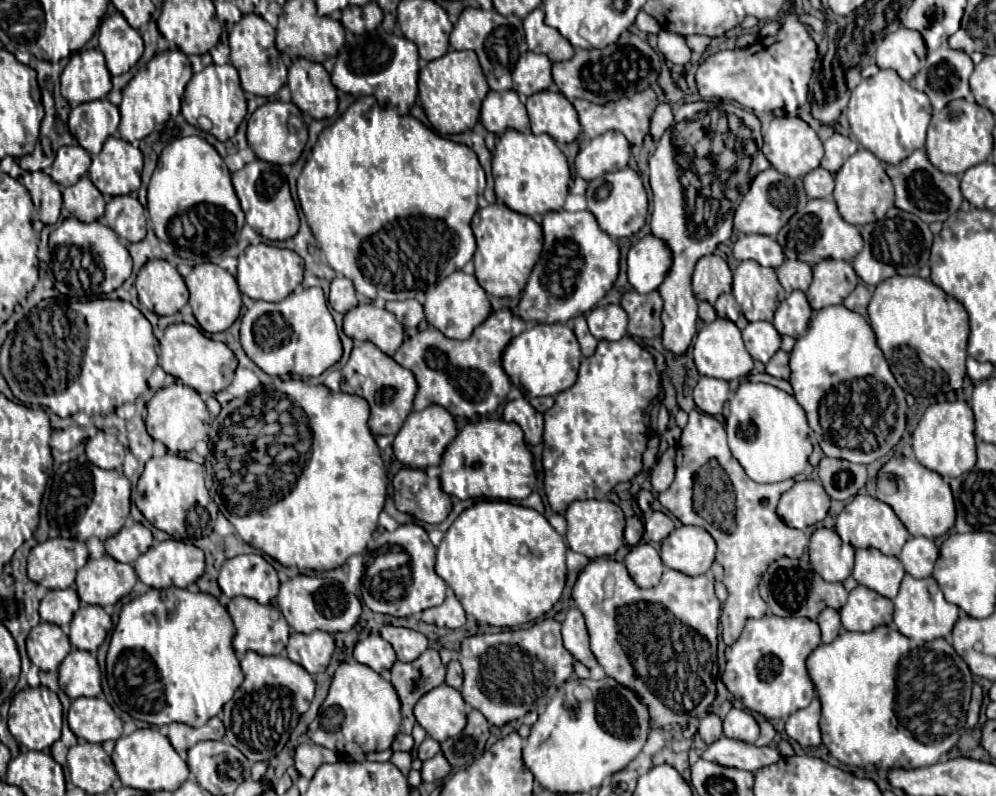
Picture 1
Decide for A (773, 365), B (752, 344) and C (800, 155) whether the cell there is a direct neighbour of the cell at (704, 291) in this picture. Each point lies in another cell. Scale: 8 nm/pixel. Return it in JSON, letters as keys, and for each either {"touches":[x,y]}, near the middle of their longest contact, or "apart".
{"A":"apart","B":"apart","C":"apart"}

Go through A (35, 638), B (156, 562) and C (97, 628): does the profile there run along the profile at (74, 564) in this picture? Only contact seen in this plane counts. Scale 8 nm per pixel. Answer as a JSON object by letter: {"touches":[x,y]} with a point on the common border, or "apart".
{"A":"apart","B":"apart","C":"apart"}

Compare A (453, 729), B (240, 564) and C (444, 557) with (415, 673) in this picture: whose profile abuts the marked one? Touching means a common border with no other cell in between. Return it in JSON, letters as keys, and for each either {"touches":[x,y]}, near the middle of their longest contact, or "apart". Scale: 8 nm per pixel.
{"A":{"touches":[419,699]},"B":"apart","C":"apart"}

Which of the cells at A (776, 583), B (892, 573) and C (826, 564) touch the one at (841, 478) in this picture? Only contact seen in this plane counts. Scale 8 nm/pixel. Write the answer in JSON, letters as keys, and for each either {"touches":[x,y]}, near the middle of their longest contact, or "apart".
{"A":"apart","B":"apart","C":"apart"}

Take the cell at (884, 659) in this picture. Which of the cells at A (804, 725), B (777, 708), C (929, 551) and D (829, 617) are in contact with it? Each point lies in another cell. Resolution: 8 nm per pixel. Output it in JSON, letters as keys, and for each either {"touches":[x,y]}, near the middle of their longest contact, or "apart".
{"A":{"touches":[819,718]},"B":{"touches":[806,668]},"C":"apart","D":{"touches":[833,639]}}

